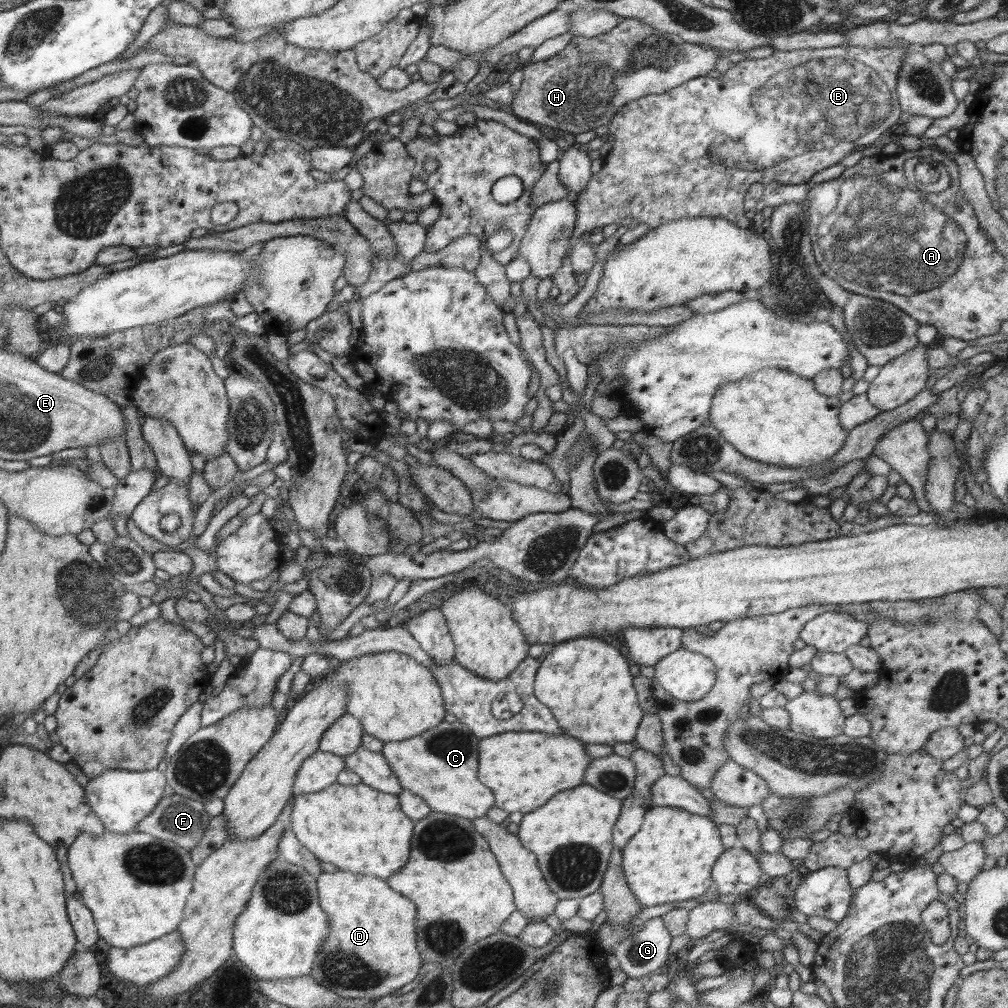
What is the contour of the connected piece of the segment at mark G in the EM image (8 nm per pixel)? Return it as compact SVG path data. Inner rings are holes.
M662 917L650 918L633 935L617 943L614 946L613 954L620 961L619 968L626 973L627 978L640 978L646 976L646 974L650 974L650 972L656 973L662 971L664 966L670 962L668 956L670 956L670 942L672 942L672 938L673 936L665 927Z

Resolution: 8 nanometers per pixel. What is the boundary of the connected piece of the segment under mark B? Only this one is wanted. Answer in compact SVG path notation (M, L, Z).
M830 46L828 48L801 48L800 50L775 50L772 55L762 59L744 59L736 63L720 77L713 78L707 75L683 82L680 86L663 92L662 94L648 94L642 98L627 102L621 106L610 119L608 133L610 143L605 146L603 157L604 165L600 172L592 174L590 182L578 194L575 208L577 211L576 228L569 238L569 248L582 237L594 232L595 228L611 224L620 224L623 219L632 216L640 224L647 224L649 230L658 228L666 222L682 220L682 218L724 218L740 228L752 228L752 221L746 217L743 210L743 198L748 187L760 182L763 185L770 182L780 182L786 185L808 183L819 171L842 162L842 158L860 148L874 145L876 140L893 124L899 122L905 115L899 107L897 99L897 74L909 47L888 46L882 48L864 48L859 46Z

